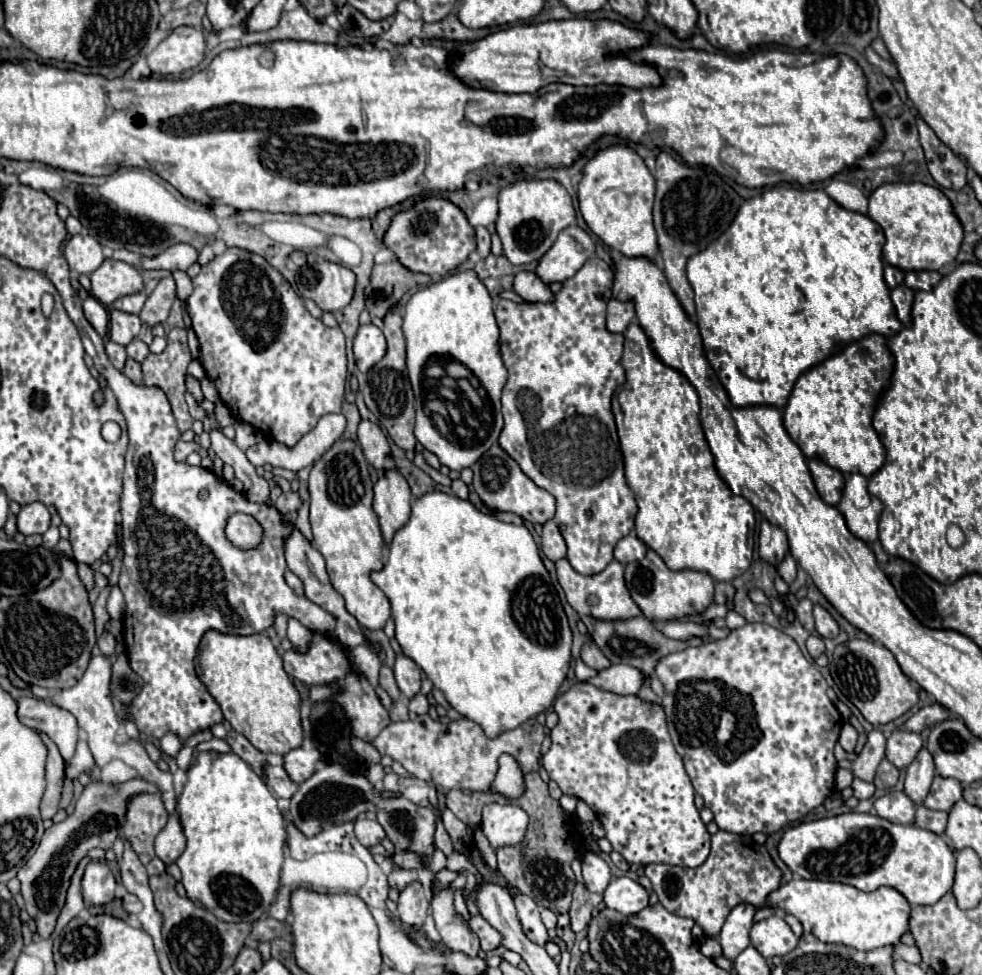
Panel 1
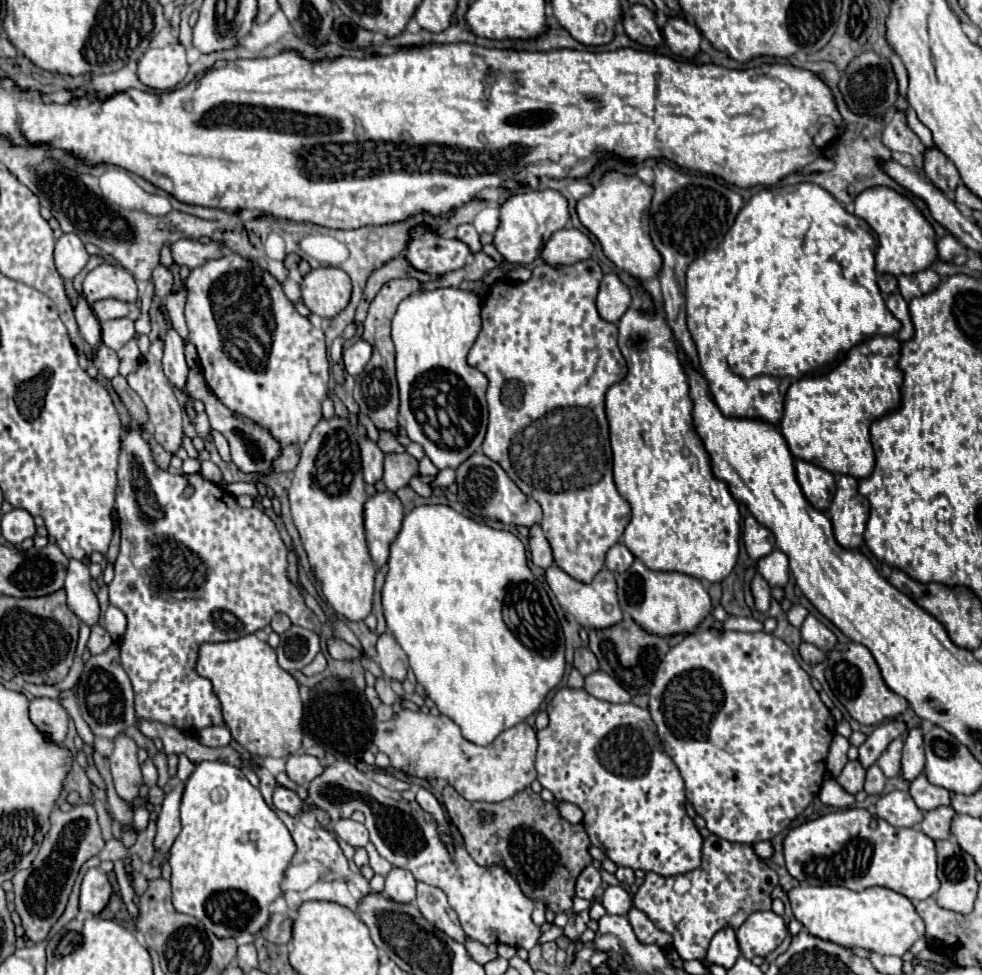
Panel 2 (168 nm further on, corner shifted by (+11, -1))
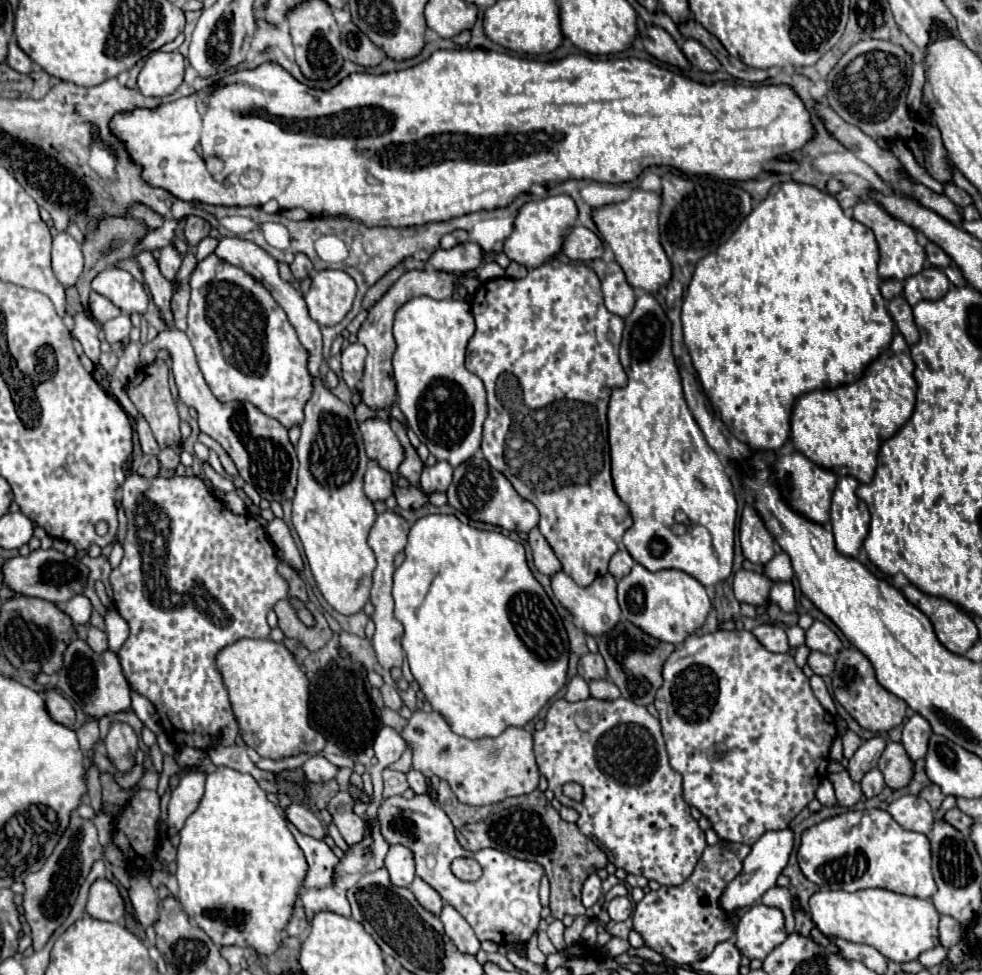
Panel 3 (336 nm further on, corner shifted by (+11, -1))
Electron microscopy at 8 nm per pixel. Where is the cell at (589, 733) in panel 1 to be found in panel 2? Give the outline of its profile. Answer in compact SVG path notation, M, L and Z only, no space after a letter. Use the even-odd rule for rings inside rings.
M582 688L558 690L548 702L546 712L550 716L550 724L548 728L538 730L538 782L548 788L558 802L566 800L582 808L582 824L594 844L598 844L616 866L628 866L632 870L676 876L698 868L702 860L702 836L692 818L686 814L682 776L672 758L668 766L668 756L660 748L650 712L632 702L610 704L598 700Z

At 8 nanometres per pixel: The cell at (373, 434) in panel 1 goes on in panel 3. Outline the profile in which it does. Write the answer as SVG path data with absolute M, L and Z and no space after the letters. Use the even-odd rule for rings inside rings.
M368 462L368 470L364 476L364 492L366 496L376 502L376 500L386 500L392 496L392 478L388 472L384 472L376 462Z

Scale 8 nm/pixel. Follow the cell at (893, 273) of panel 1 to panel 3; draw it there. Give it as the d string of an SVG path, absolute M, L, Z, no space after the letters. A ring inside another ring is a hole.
M884 280L880 284L880 292L882 292L882 296L886 300L892 300L894 296L900 296L904 292L904 282L900 282L900 280Z

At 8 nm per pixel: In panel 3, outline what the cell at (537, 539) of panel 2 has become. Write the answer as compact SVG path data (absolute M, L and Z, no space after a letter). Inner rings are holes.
M534 528L534 530L530 530L528 536L530 536L530 538L528 538L528 544L530 544L530 548L532 548L534 564L536 564L538 572L542 572L542 574L546 574L546 576L552 576L552 574L560 572L560 570L562 570L562 564L560 564L560 560L556 558L556 554L552 552L550 544L546 542L546 538L540 534L540 530Z

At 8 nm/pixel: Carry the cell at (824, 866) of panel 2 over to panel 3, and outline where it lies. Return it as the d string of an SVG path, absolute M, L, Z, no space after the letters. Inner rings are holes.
M850 810L828 818L802 834L798 862L808 880L822 890L856 892L884 888L906 896L930 898L936 884L930 870L930 842L920 832L904 830L886 810Z

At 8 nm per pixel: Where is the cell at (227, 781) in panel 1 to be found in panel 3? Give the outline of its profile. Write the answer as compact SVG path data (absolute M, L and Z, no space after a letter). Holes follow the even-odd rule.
M226 766L208 774L202 802L180 830L176 864L176 880L180 886L176 898L182 910L212 938L216 946L254 948L258 954L266 956L276 952L284 938L284 928L292 918L292 908L304 884L308 864L304 852L296 848L296 840L292 840L286 820L250 774Z

